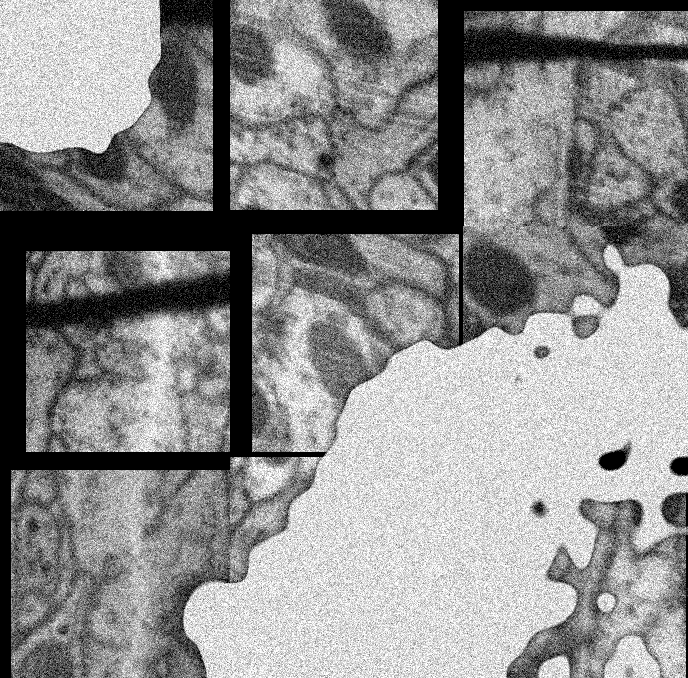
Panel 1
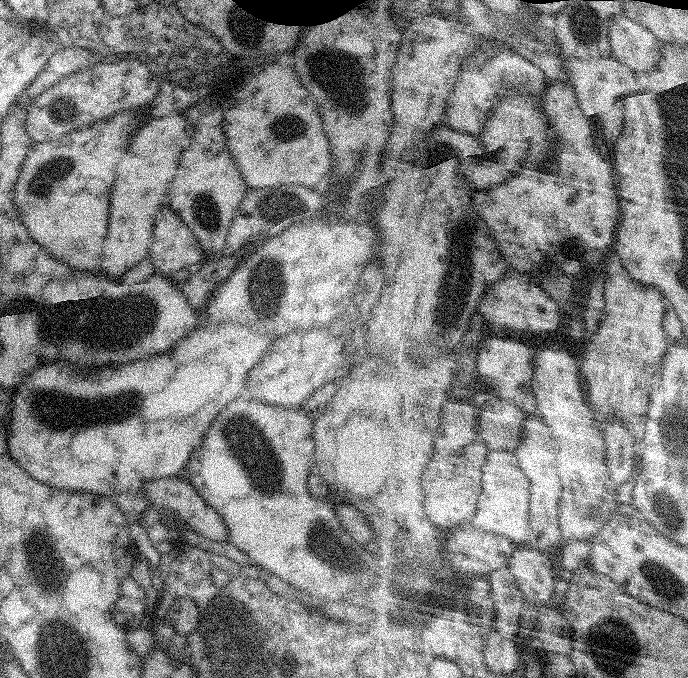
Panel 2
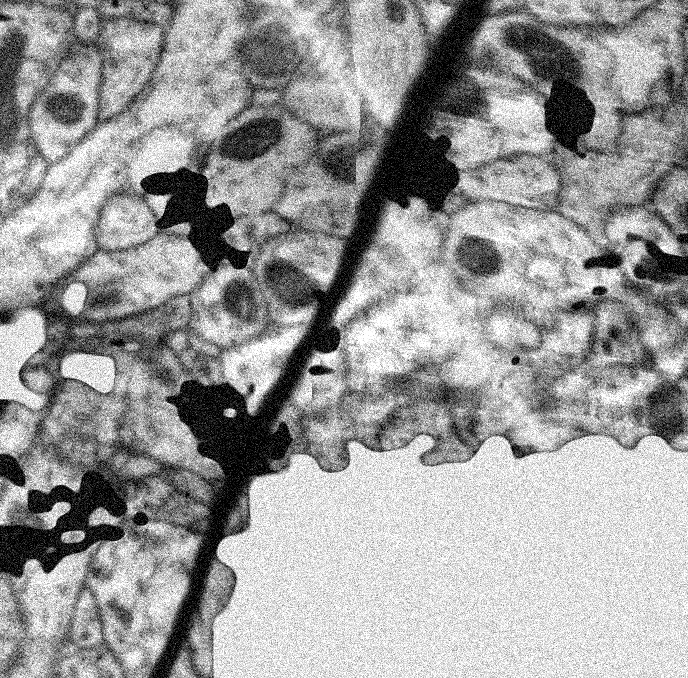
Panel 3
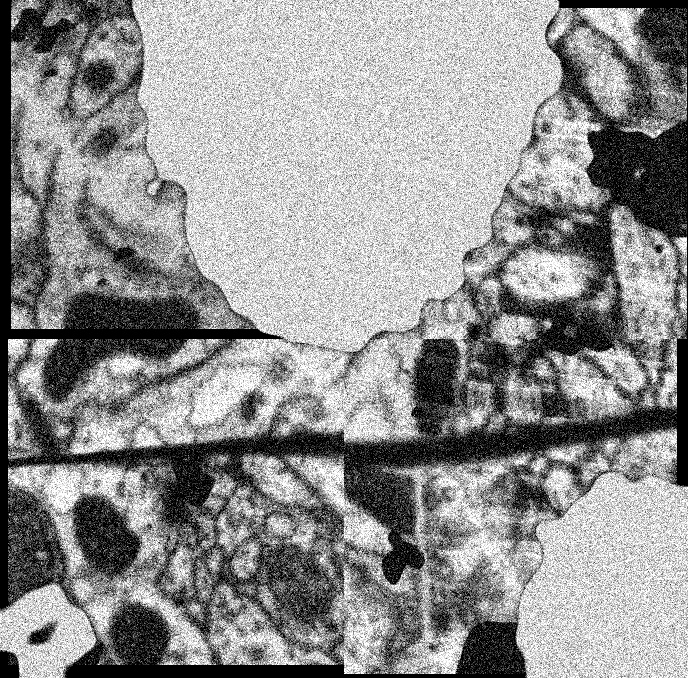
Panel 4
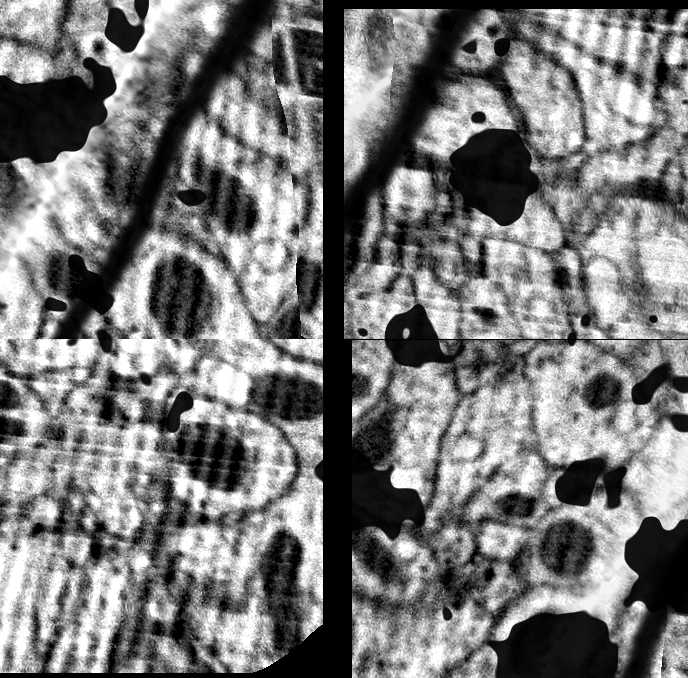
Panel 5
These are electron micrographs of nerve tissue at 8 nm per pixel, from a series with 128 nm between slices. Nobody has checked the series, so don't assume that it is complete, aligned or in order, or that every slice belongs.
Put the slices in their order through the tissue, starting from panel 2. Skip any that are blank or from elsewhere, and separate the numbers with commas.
2, 4, 5, 1, 3

